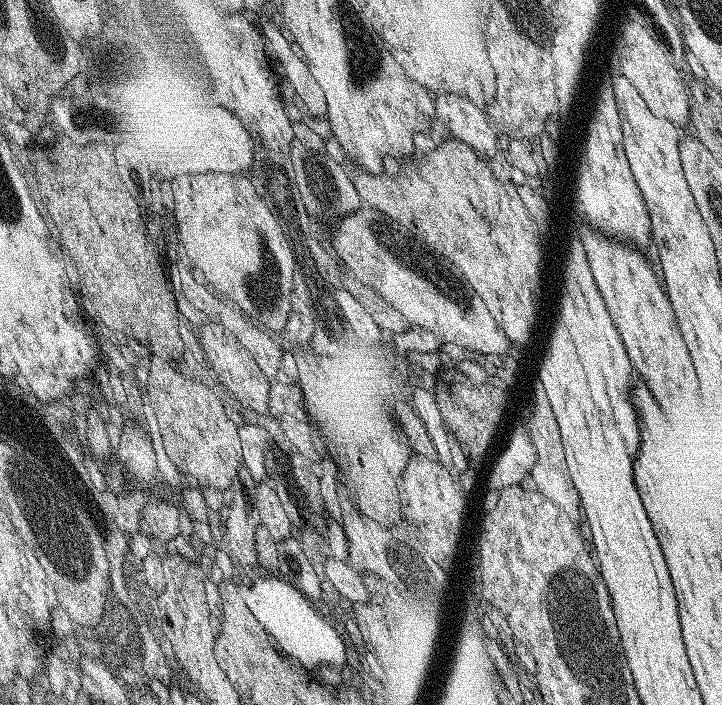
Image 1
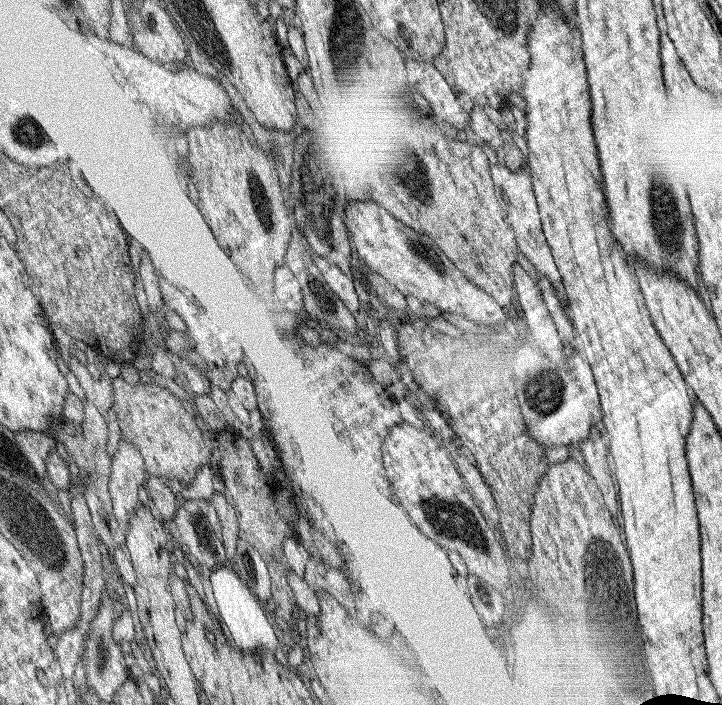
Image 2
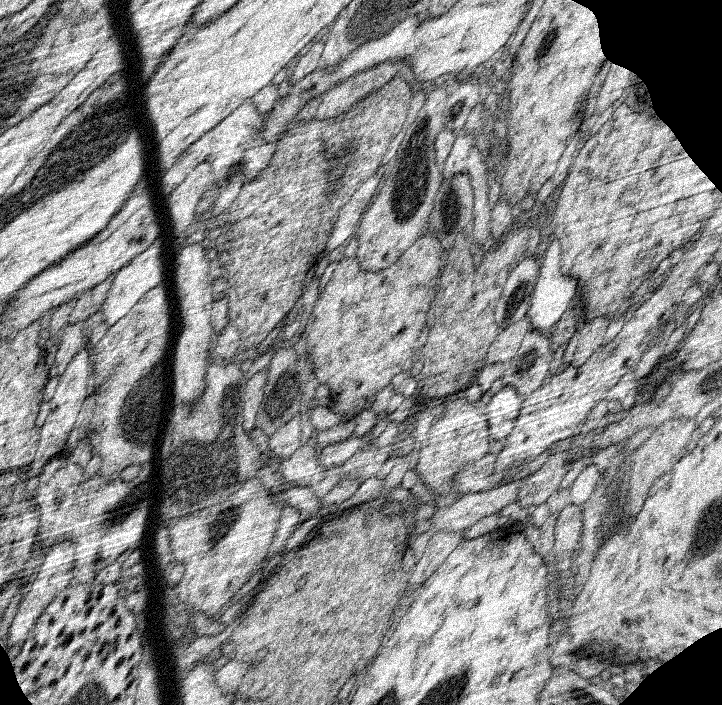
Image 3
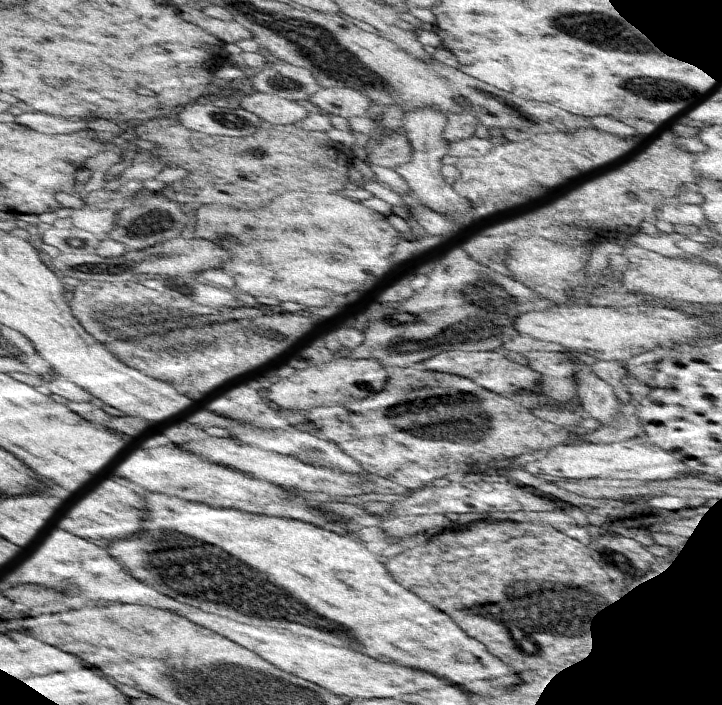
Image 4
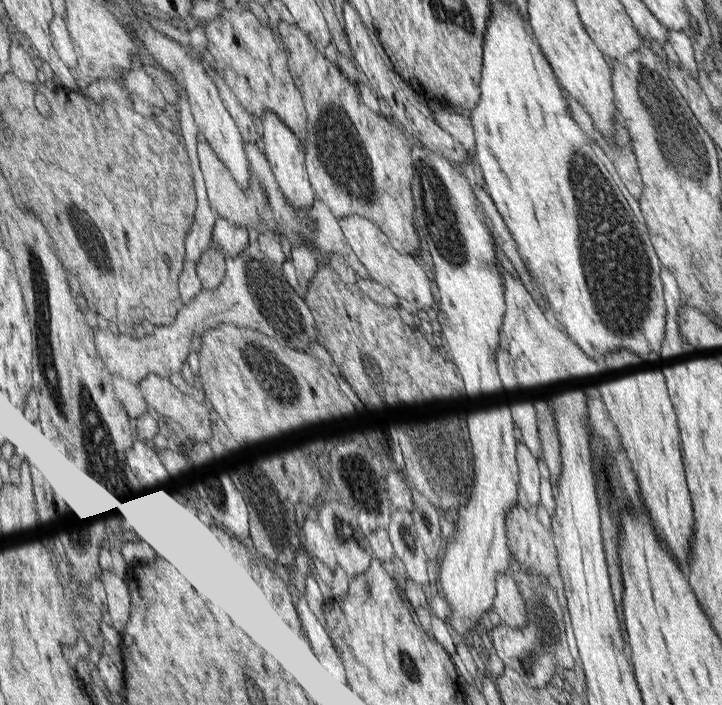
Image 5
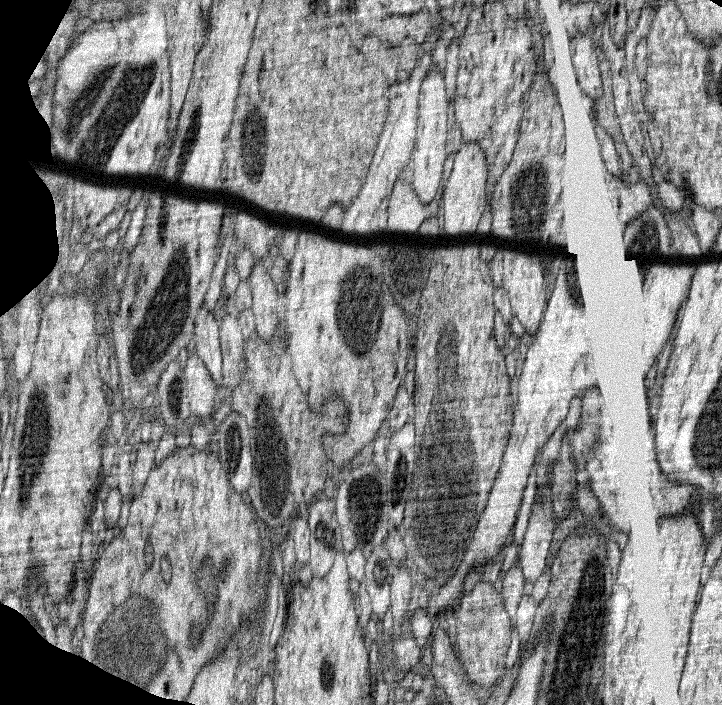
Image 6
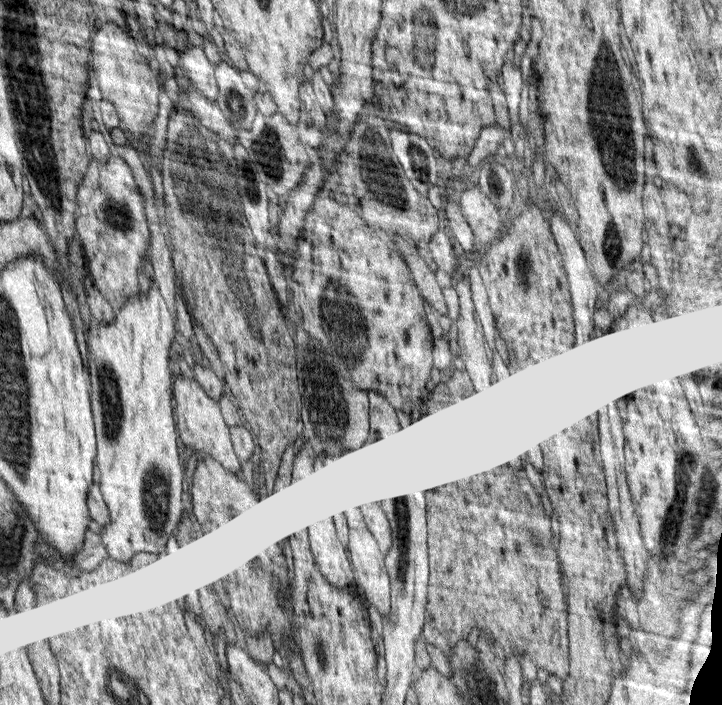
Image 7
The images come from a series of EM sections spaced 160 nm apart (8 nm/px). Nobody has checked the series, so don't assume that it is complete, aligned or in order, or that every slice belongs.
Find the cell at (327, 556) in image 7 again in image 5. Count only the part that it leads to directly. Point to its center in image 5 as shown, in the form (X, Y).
(290, 160)

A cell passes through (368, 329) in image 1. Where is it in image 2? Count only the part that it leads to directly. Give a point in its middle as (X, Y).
(344, 288)

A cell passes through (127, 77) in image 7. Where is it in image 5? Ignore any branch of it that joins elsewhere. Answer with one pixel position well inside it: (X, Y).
(536, 549)

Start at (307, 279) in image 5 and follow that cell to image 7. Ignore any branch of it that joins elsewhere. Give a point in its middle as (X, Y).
(333, 630)

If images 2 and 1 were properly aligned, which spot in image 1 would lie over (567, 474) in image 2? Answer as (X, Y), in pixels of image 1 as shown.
(515, 488)

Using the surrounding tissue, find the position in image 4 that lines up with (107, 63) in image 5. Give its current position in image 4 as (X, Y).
(658, 278)

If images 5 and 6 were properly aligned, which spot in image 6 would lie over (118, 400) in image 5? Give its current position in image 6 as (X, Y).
(216, 263)

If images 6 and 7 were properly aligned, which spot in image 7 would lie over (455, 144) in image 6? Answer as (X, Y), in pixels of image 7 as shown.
(343, 581)

